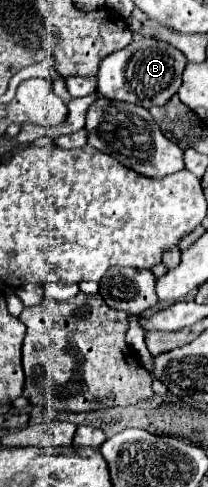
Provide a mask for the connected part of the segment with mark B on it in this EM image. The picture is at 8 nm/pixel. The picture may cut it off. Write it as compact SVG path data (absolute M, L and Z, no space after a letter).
M157 39L131 41L127 47L105 57L97 73L97 91L103 97L141 105L145 109L153 105L165 105L181 87L181 73L187 65L185 55L173 45Z

